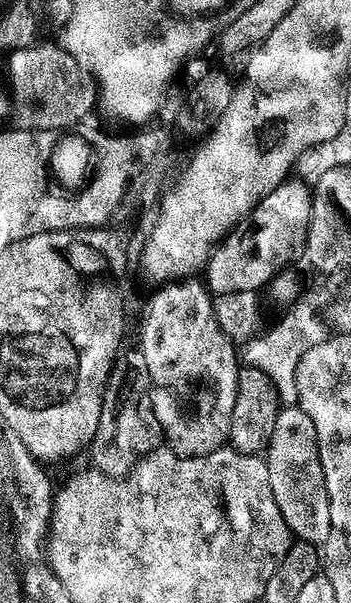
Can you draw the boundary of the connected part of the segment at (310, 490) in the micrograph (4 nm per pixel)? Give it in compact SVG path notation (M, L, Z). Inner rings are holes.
M290 403L279 408L270 441L264 450L264 460L276 507L280 507L280 515L284 515L284 523L288 523L291 534L310 545L323 545L332 527L330 500L324 487L324 471L320 467L316 427L312 427L312 419L308 419L297 404Z

